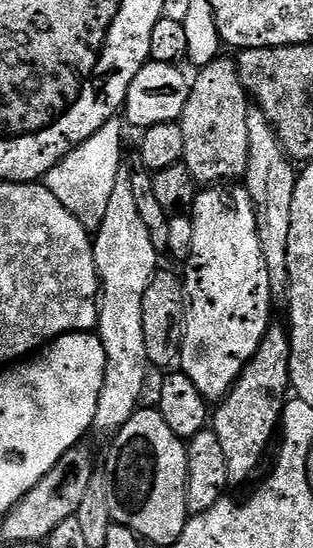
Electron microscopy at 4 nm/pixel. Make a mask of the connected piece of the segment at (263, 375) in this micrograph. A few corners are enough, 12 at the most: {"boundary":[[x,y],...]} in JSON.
{"boundary":[[268,326],[213,410],[228,487],[251,478],[291,390],[291,336]]}

